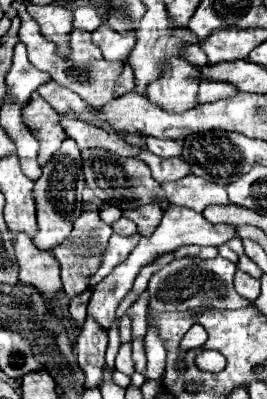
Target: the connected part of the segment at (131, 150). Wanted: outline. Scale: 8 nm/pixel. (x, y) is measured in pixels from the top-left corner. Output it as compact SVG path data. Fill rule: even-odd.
M60 116L60 124L64 128L64 132L76 140L76 144L86 150L86 148L102 148L102 150L110 150L114 154L120 156L138 156L140 152L148 150L146 144L142 146L130 146L126 144L118 134L108 134L106 130L90 124L90 122L82 122L82 120L70 120L66 116Z

